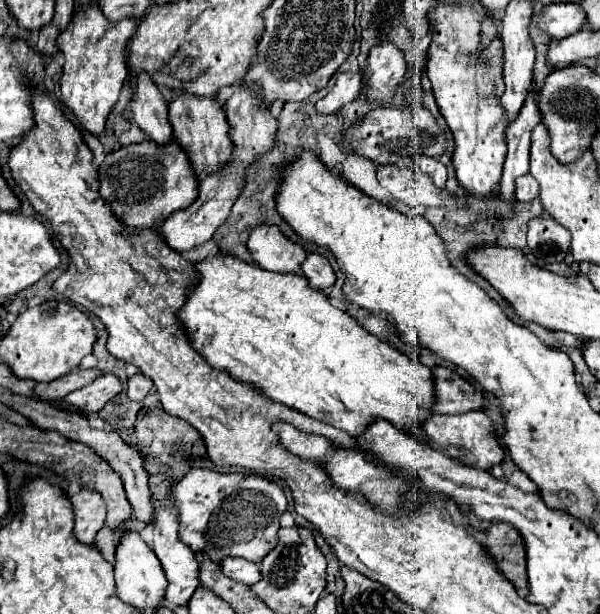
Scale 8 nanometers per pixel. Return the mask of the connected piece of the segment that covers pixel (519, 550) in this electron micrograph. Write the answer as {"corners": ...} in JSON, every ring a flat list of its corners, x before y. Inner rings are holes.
{"corners":[[492,522,488,550,498,562,498,568,506,578,514,582,518,592,524,596,528,592,528,574,526,574,526,546,524,538,512,524]]}

